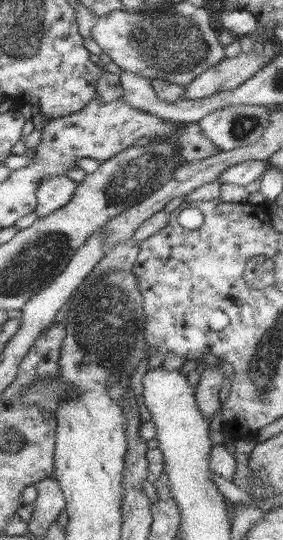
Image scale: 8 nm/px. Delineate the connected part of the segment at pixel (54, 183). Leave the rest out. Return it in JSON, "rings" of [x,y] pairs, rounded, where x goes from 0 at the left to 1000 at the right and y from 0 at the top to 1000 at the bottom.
{"rings":[[[223,322],[163,324],[134,341],[124,394],[148,404],[237,381],[265,359],[269,346],[272,343]]]}

